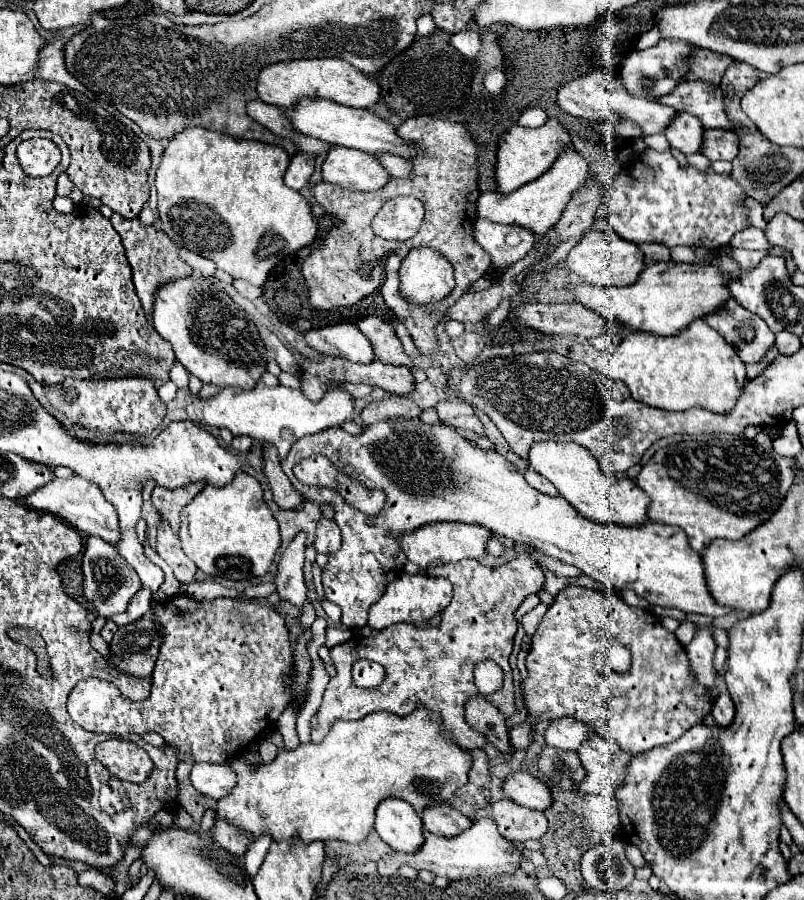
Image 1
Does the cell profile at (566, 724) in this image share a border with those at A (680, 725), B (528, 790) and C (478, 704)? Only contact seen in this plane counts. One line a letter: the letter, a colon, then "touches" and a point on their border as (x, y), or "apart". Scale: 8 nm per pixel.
A: touches (574, 719)
B: apart
C: apart

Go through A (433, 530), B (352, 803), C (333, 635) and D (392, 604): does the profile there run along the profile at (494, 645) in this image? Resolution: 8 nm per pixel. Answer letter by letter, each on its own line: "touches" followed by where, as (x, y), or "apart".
A: touches (454, 562)
B: touches (401, 716)
C: touches (343, 643)
D: touches (448, 581)

